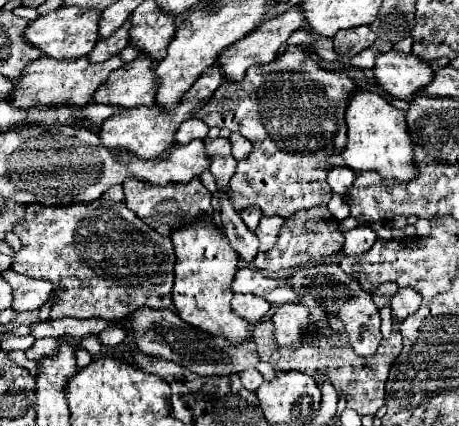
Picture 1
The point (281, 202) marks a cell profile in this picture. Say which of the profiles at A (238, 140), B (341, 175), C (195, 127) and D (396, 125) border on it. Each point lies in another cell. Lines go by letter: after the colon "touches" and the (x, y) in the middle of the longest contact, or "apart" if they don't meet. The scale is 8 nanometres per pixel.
A: touches (249, 141)
B: touches (327, 180)
C: touches (202, 121)
D: touches (345, 121)

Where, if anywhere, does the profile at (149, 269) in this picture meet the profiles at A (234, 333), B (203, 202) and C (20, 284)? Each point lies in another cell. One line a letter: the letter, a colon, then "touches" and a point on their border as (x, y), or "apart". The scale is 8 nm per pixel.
A: touches (173, 269)
B: touches (139, 217)
C: touches (35, 278)

